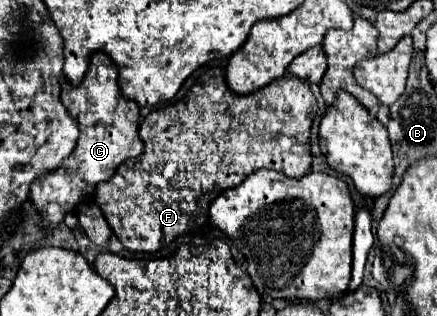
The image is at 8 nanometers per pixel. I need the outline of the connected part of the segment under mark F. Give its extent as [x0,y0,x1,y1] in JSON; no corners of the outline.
[96,62,316,252]

